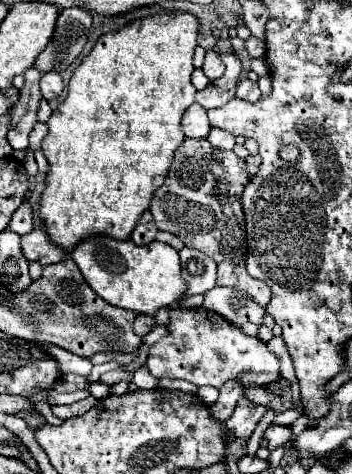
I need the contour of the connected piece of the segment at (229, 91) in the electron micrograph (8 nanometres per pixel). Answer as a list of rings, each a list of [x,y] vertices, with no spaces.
[[[223,54],[223,62],[227,66],[225,74],[213,82],[209,82],[209,86],[201,92],[195,94],[195,102],[201,104],[205,110],[211,108],[221,108],[223,104],[227,104],[233,96],[235,96],[235,86],[239,76],[243,74],[243,64],[241,58],[235,54]]]

